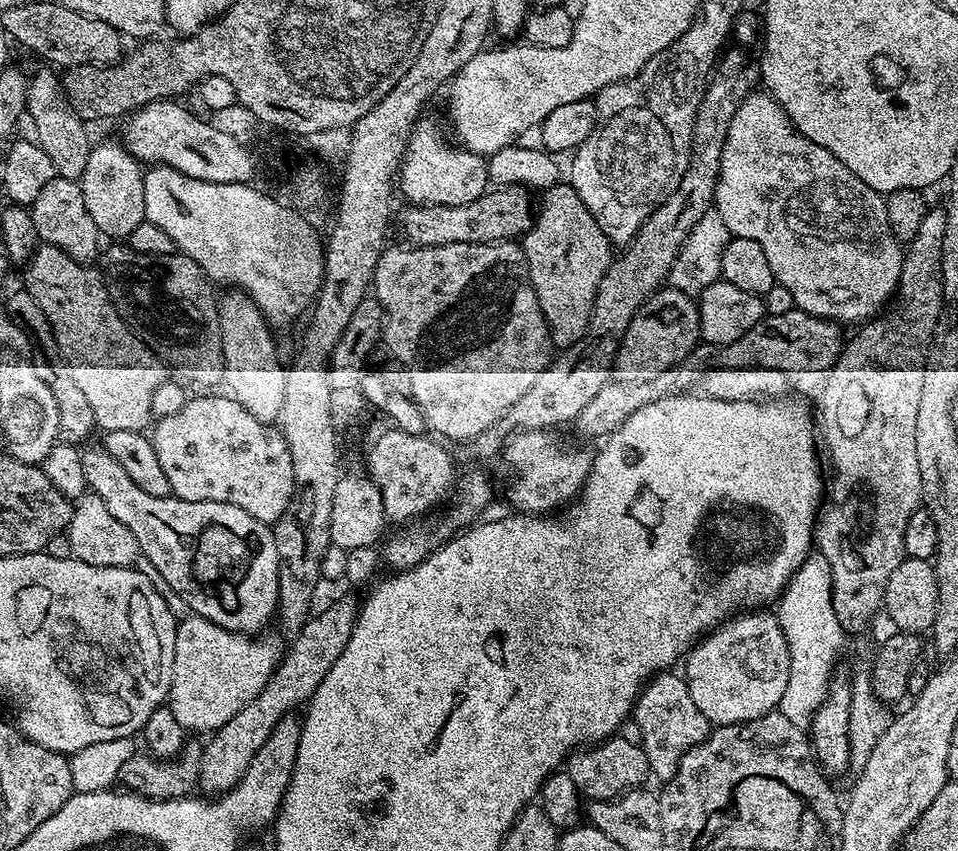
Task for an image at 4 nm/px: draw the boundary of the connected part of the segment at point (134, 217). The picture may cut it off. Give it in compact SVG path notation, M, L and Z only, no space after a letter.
M115 143L92 148L90 158L86 158L86 170L78 181L82 198L86 198L86 210L90 210L90 218L94 218L94 224L104 238L126 238L130 230L145 220L146 214L145 169L141 161L124 149L123 143Z

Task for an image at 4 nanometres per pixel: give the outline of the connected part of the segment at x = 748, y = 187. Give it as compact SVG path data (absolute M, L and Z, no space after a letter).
M753 90L730 118L730 130L722 146L714 211L726 222L726 230L733 237L750 238L750 242L762 246L766 258L770 258L777 285L792 295L796 303L793 305L801 312L847 326L855 320L873 319L881 311L879 308L897 295L905 249L894 230L890 230L885 197L866 186L858 174L846 170L830 150L803 136L767 91Z

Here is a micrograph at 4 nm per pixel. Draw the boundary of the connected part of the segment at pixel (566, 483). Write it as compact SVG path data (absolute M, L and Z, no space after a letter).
M539 428L529 432L515 433L505 444L502 460L512 471L512 481L508 484L508 500L520 514L544 514L548 508L556 508L560 503L571 501L584 487L592 469L591 451L563 444L552 430Z

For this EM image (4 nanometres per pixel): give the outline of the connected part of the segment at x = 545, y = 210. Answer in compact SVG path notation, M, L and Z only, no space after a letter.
M557 182L543 189L542 196L544 201L540 208L538 204L532 226L522 237L522 247L528 264L528 281L534 286L534 294L538 294L538 306L542 306L548 323L551 343L563 350L588 333L594 298L614 252L606 234L594 222L594 214L586 210L571 183Z

